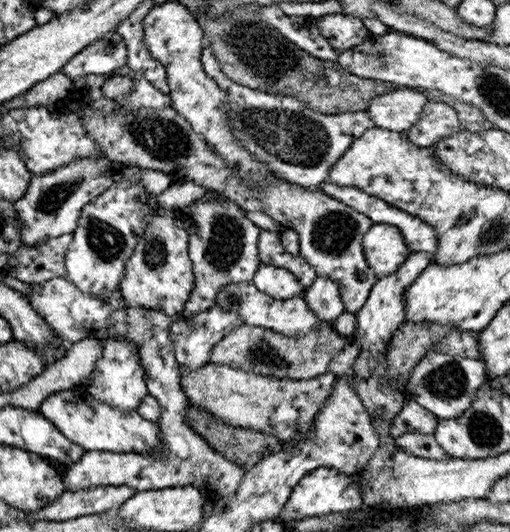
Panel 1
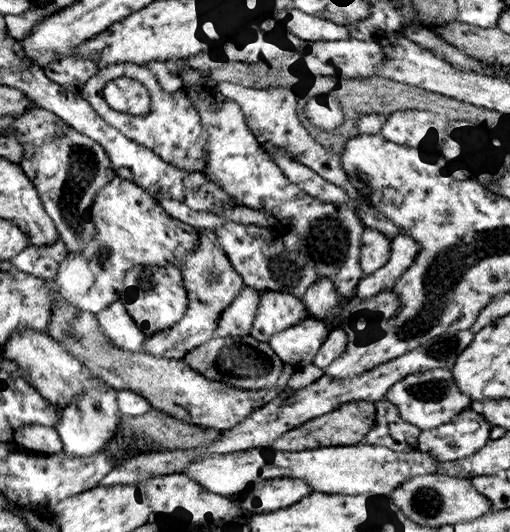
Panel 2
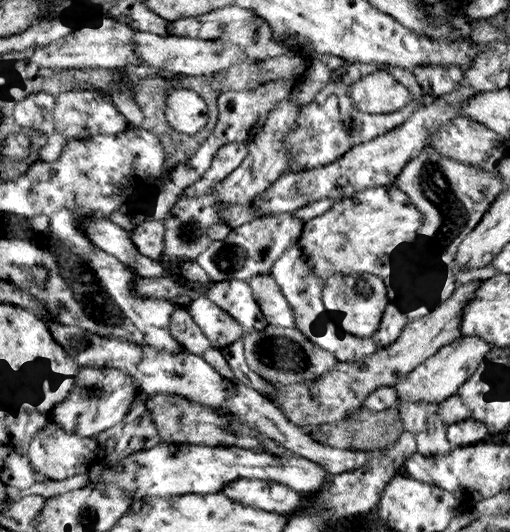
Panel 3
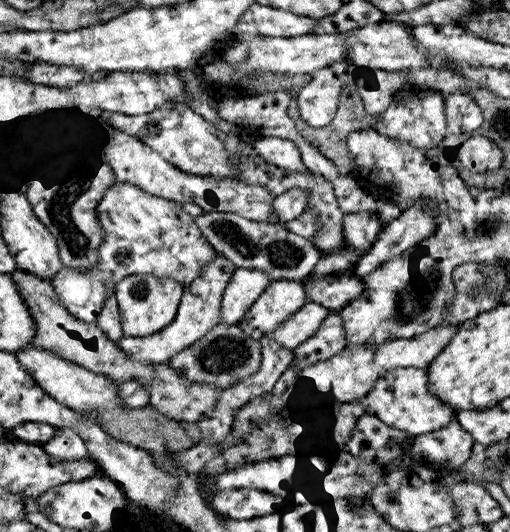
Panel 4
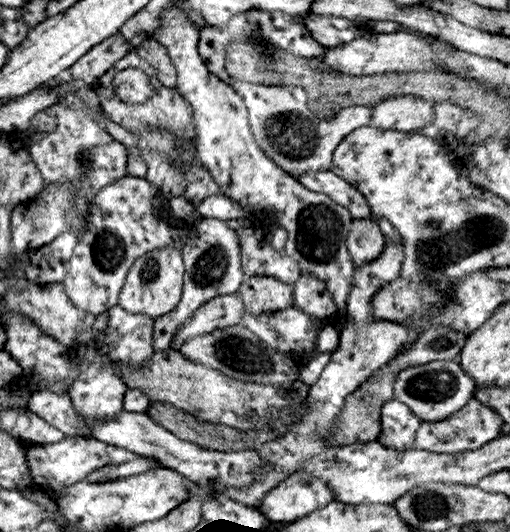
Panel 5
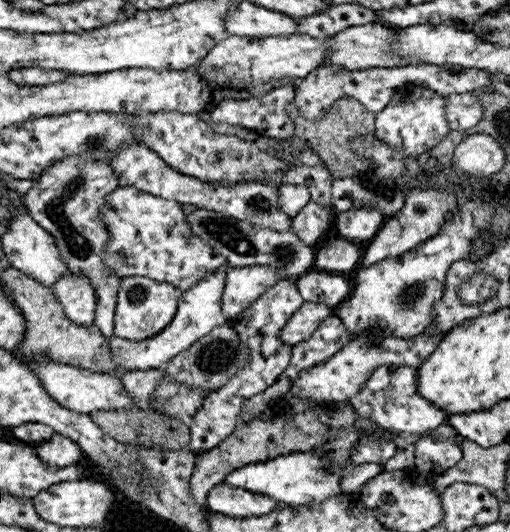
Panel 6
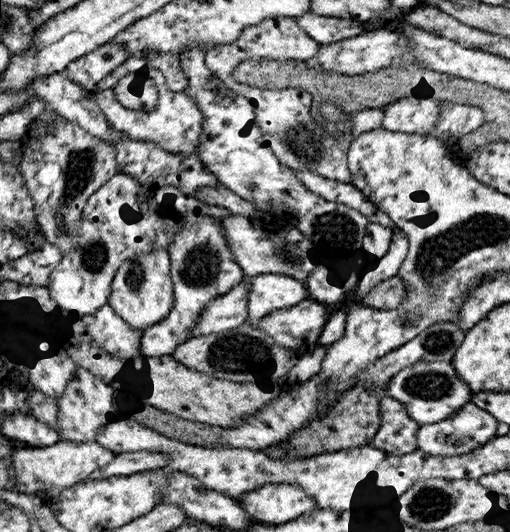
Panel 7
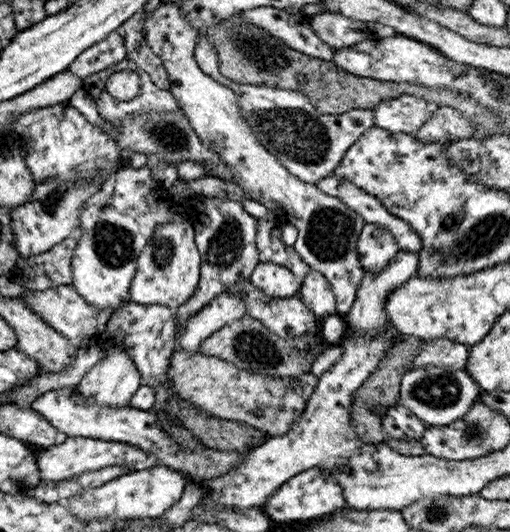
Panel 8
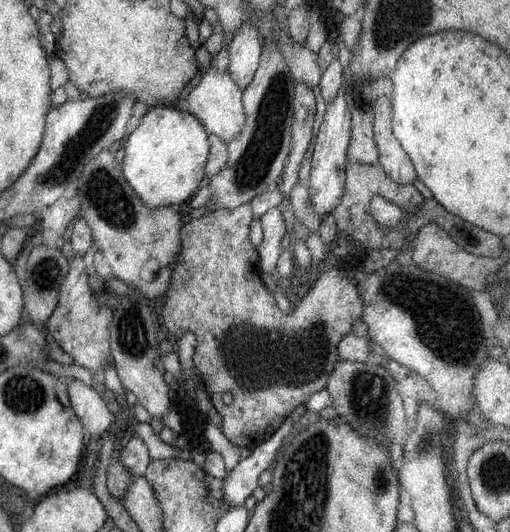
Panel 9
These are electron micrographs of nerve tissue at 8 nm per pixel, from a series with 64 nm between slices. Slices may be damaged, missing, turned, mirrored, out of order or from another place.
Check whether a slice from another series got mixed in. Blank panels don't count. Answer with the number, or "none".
9

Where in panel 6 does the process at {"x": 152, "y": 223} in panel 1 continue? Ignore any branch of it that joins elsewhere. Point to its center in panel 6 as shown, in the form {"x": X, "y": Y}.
{"x": 143, "y": 308}

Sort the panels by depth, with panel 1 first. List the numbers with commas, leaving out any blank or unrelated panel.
1, 8, 5, 7, 2, 3, 4, 6

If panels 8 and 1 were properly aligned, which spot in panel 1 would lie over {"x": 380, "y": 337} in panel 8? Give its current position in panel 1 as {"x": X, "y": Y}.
{"x": 386, "y": 330}

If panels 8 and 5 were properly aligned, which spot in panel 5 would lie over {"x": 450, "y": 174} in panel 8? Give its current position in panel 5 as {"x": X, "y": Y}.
{"x": 438, "y": 176}

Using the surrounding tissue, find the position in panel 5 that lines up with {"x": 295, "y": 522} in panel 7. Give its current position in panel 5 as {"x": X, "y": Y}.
{"x": 300, "y": 516}

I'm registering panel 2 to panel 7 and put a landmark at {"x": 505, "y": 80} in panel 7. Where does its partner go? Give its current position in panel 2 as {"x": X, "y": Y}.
{"x": 503, "y": 101}

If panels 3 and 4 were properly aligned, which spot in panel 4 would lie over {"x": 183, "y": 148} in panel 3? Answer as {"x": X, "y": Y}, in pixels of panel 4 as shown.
{"x": 327, "y": 142}

